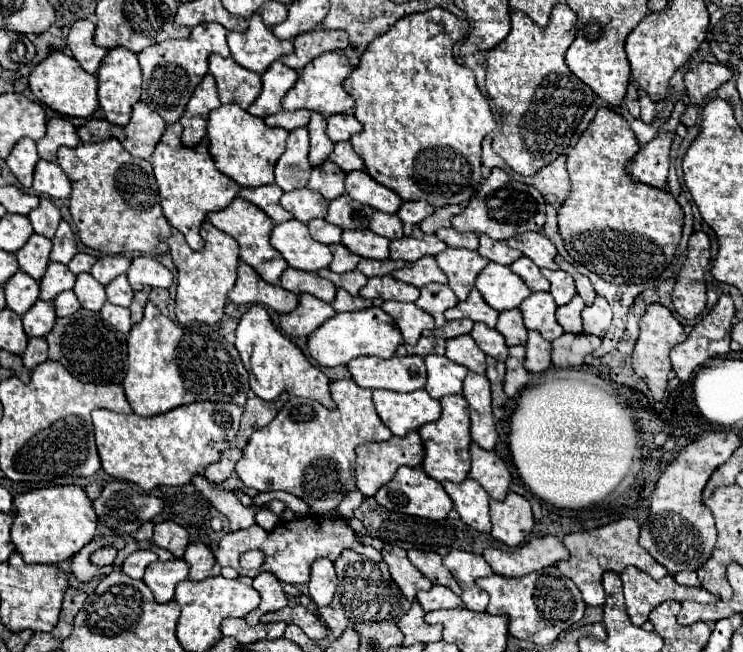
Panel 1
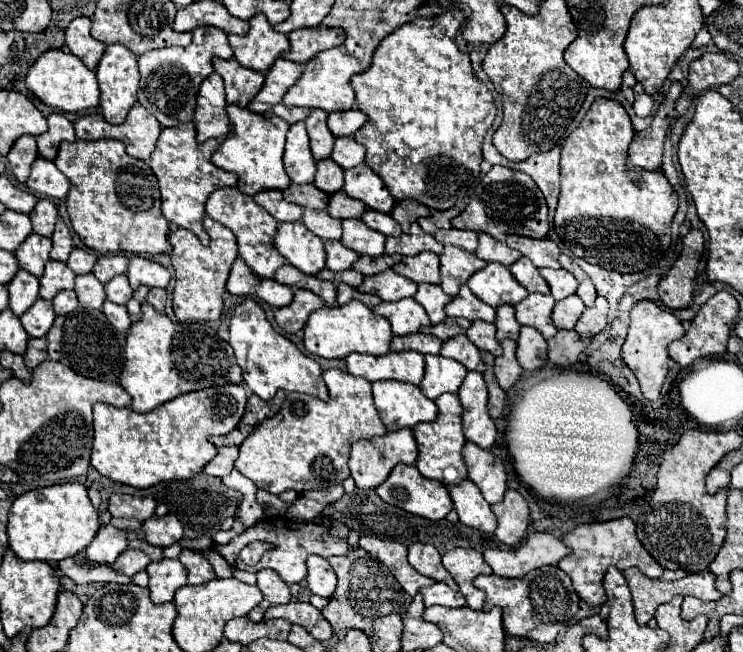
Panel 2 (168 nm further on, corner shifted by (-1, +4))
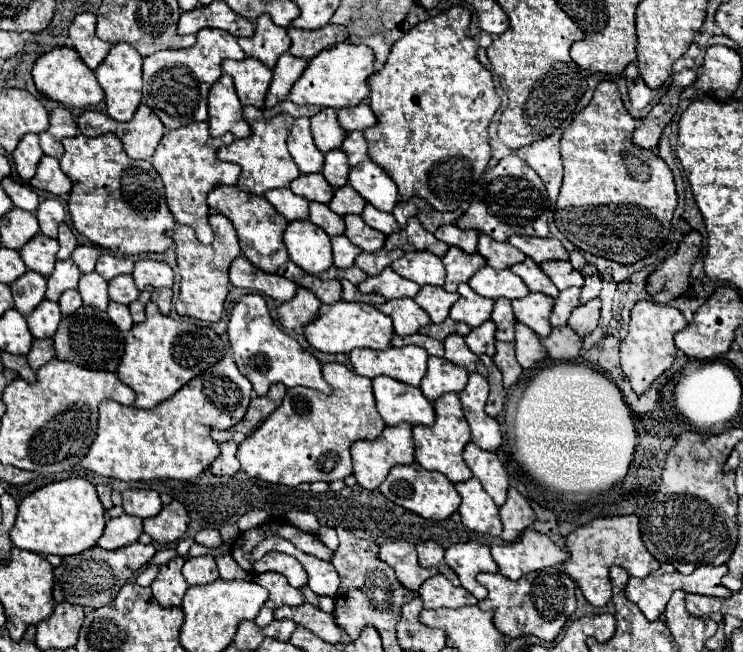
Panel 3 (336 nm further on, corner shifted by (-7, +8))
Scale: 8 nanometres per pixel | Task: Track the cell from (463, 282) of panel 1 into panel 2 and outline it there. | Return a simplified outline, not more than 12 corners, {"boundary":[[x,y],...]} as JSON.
{"boundary":[[458,246],[440,254],[442,290],[456,296],[488,262]]}

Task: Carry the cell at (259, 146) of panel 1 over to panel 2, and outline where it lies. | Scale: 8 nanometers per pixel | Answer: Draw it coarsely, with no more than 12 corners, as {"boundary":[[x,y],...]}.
{"boundary":[[226,106],[230,132],[212,164],[256,194],[290,186],[282,152],[290,124]]}

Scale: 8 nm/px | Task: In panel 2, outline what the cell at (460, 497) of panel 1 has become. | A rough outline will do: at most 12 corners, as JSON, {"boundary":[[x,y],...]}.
{"boundary":[[472,480],[448,486],[460,522],[494,532],[496,516]]}

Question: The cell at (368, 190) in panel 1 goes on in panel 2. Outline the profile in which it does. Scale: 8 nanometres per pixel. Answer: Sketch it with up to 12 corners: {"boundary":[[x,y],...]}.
{"boundary":[[366,164],[346,170],[344,192],[378,212],[396,200]]}

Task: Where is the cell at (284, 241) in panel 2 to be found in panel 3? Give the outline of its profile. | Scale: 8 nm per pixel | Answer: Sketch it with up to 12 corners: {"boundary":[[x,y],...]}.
{"boundary":[[310,220],[284,232],[290,260],[308,274],[332,266],[330,238]]}

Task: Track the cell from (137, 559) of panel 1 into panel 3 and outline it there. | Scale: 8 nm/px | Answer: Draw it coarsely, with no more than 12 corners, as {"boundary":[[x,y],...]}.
{"boundary":[[94,546],[54,568],[54,600],[110,604],[156,554]]}

